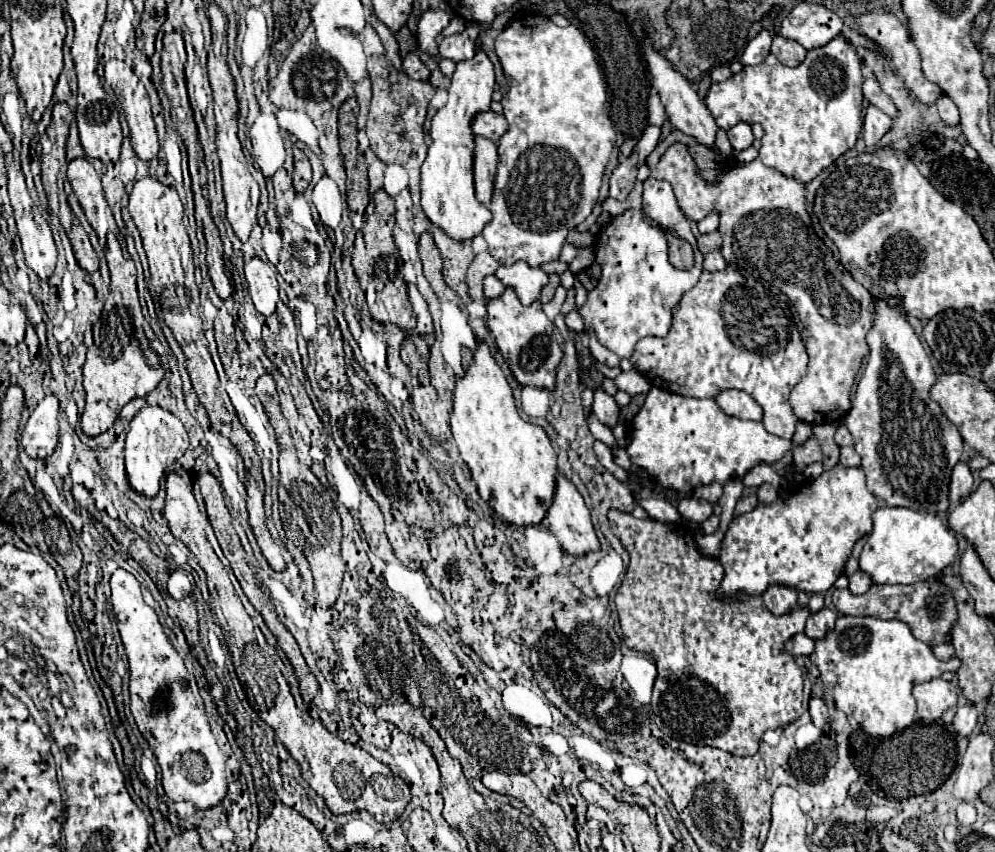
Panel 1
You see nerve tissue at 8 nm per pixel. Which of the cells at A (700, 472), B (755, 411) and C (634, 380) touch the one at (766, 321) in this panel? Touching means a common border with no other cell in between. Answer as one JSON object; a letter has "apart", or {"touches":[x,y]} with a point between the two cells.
{"A":{"touches":[681,394]},"B":{"touches":[748,394]},"C":{"touches":[644,376]}}

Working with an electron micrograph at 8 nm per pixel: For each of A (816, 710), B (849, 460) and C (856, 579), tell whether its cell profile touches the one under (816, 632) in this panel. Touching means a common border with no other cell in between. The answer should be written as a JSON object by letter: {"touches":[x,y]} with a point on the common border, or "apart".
{"A":"apart","B":"apart","C":"apart"}

